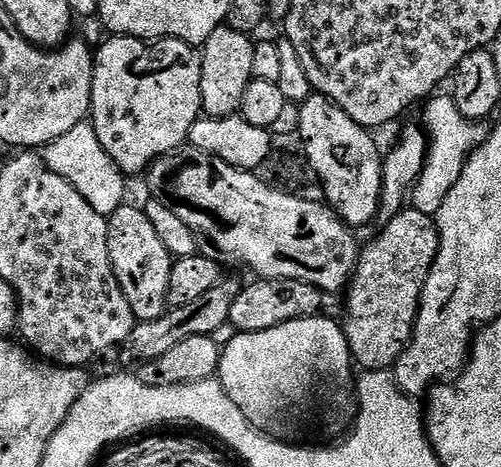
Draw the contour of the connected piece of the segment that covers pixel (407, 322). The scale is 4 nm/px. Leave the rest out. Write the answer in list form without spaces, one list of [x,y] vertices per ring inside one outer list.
[[[413,206],[403,208],[381,227],[382,233],[359,251],[358,265],[344,292],[344,331],[350,355],[359,369],[372,372],[393,369],[410,345],[424,282],[428,282],[432,262],[436,262],[438,253],[435,217],[420,214]]]

